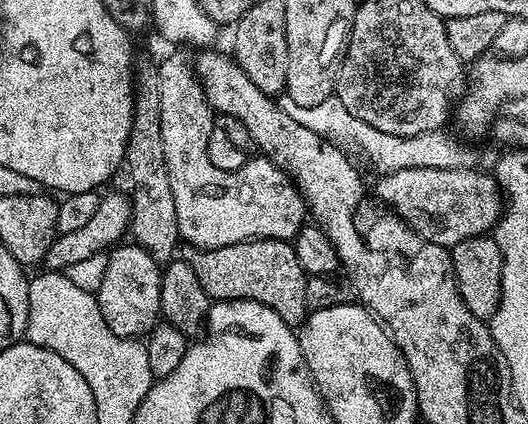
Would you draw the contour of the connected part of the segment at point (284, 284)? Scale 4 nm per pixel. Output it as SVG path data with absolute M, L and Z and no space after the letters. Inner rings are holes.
M242 240L240 244L230 244L220 248L195 248L191 244L183 244L181 258L189 266L193 266L193 274L197 274L197 282L205 286L205 294L212 301L248 300L261 302L261 306L269 306L277 318L292 326L302 325L309 315L305 302L305 282L307 271L297 262L294 243L285 240Z

